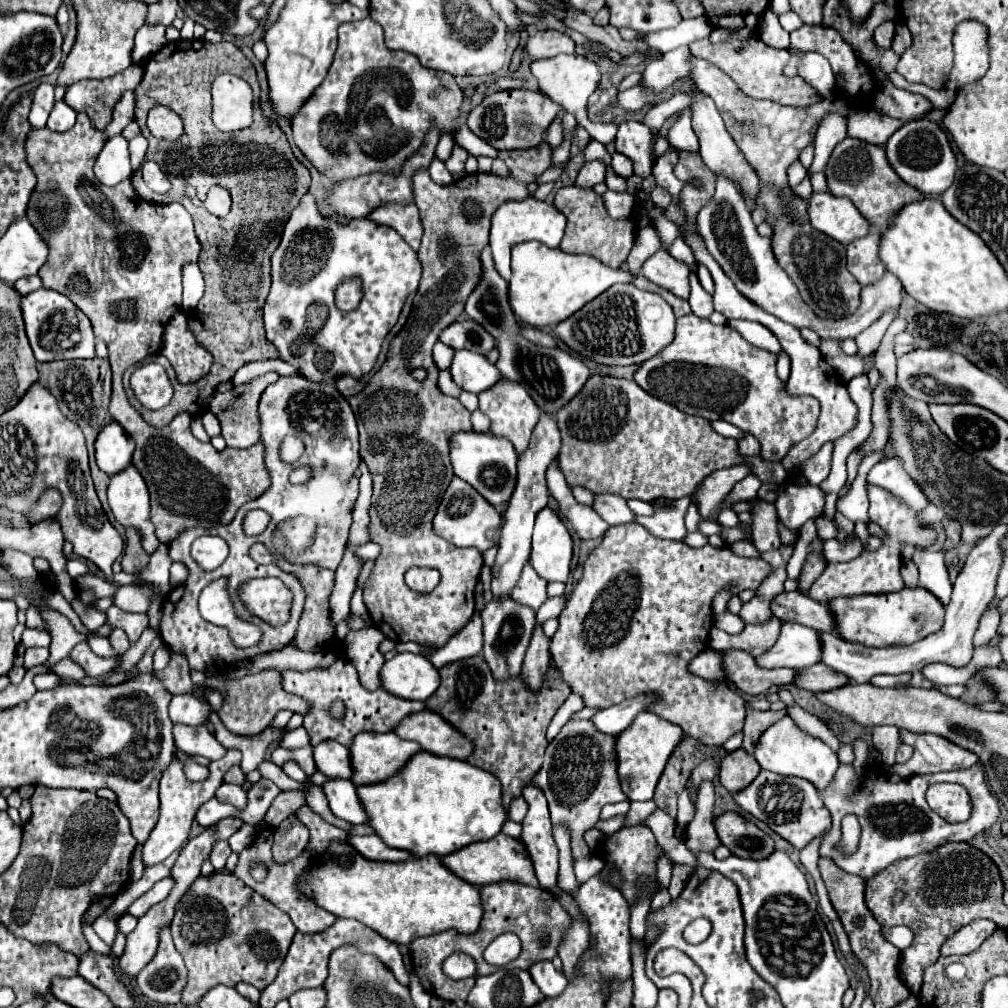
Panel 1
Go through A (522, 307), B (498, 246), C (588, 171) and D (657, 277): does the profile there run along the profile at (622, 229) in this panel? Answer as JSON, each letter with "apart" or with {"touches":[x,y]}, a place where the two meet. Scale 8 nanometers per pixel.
{"A":{"touches":[589,256]},"B":{"touches":[565,222]},"C":{"touches":[583,188]},"D":"apart"}

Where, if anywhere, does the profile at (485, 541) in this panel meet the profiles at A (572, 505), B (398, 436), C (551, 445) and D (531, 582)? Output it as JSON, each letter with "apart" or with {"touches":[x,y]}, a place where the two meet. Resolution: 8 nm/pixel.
{"A":"apart","B":{"touches":[441,536]},"C":{"touches":[499,530]},"D":"apart"}

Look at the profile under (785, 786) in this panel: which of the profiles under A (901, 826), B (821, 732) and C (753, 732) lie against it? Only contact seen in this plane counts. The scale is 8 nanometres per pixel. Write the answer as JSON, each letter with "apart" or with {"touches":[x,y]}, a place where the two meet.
{"A":{"touches":[829,813]},"B":"apart","C":"apart"}

